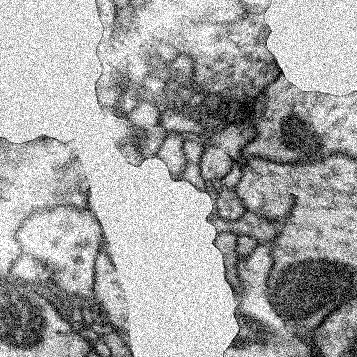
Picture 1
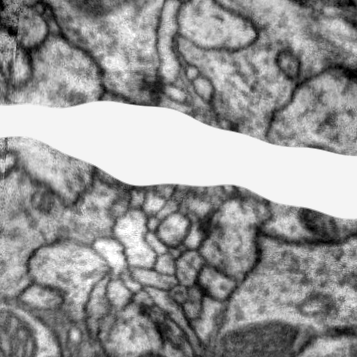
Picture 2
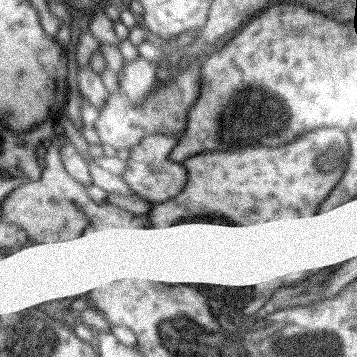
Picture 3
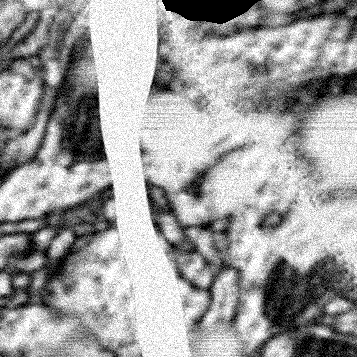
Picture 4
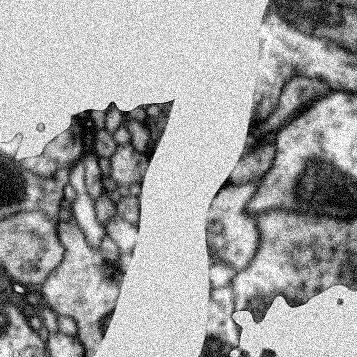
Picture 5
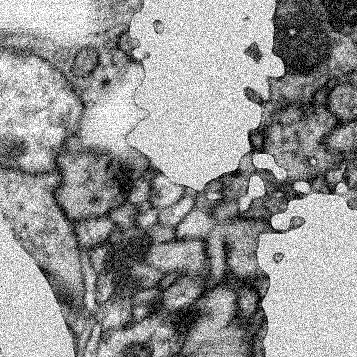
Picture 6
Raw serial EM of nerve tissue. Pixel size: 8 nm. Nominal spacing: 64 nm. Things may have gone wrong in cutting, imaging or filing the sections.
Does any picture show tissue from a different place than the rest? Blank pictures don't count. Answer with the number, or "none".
4

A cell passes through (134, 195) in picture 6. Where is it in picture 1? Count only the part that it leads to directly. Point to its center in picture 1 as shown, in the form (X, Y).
(230, 181)

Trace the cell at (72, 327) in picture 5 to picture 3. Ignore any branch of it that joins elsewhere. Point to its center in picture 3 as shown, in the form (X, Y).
(125, 336)

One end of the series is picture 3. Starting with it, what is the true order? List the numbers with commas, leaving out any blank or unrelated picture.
3, 5, 1, 2, 6

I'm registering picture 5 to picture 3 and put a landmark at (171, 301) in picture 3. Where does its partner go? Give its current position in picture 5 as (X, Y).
(114, 291)

